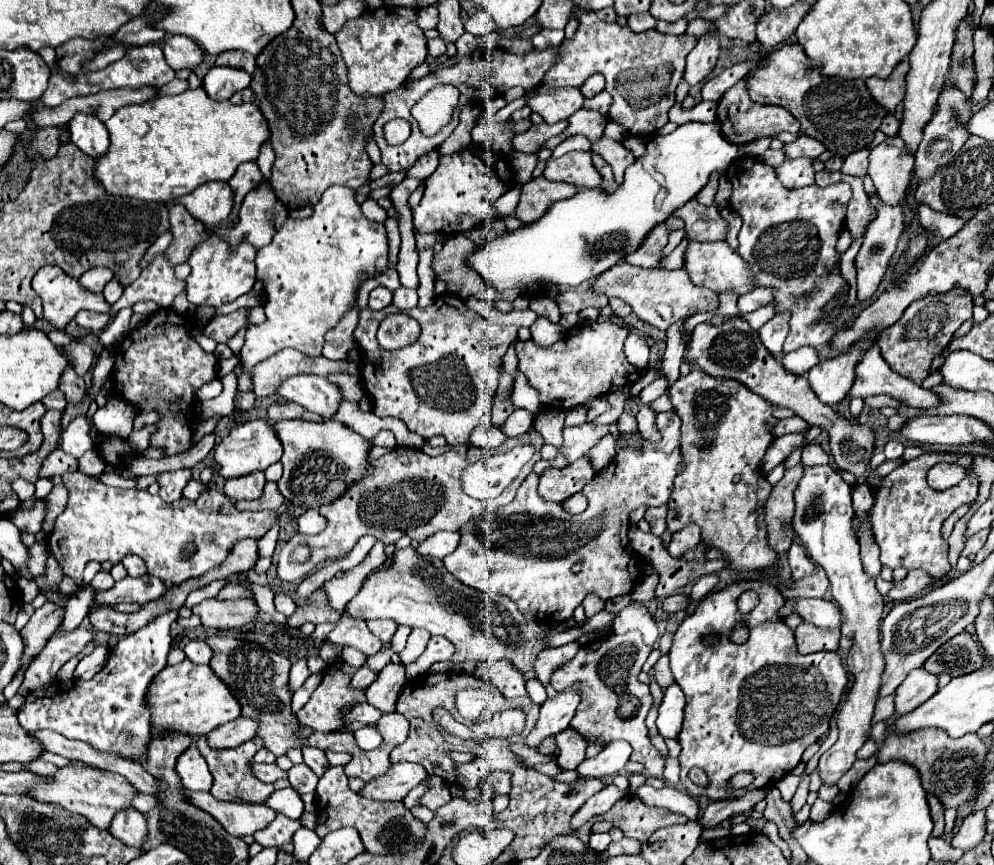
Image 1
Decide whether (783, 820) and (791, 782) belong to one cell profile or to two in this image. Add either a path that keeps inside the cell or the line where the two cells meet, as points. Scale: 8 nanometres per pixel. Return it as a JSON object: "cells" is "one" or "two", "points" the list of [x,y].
{"cells":"two","points":[[774,786],[779,789],[782,799],[790,804]]}

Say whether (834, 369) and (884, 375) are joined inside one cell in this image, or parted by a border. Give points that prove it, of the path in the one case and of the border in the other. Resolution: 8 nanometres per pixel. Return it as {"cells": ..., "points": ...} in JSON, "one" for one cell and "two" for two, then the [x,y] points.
{"cells":"two","points":[[840,406],[841,401],[846,399],[846,396],[852,389],[855,369],[860,356],[876,341]]}

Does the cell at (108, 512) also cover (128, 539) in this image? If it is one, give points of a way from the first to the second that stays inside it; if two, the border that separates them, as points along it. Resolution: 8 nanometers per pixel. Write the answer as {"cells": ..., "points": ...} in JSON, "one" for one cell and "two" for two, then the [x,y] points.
{"cells":"one","points":[[123,525]]}

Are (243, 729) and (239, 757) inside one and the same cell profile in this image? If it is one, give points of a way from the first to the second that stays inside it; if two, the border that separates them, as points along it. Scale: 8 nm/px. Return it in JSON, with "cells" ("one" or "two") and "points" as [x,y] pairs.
{"cells":"two","points":[[205,735],[209,747],[220,750],[237,748],[240,744],[255,737]]}

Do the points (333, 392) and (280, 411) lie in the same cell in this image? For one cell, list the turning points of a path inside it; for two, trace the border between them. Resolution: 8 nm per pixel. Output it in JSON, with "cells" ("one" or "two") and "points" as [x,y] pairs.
{"cells":"two","points":[[276,401],[283,403],[299,404],[306,410],[319,414],[320,416],[323,416],[325,419]]}

